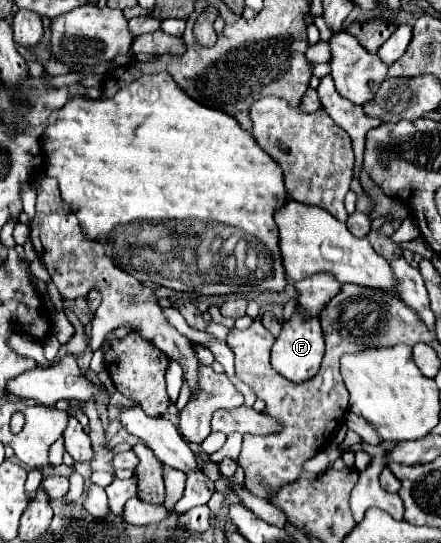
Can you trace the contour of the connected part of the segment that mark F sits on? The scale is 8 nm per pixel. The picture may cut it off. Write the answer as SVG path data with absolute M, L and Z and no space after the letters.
M294 313L292 319L282 325L282 333L272 347L272 367L282 377L294 383L302 383L312 379L314 373L320 371L322 357L324 357L324 335L322 335L320 321L310 321L310 325L306 325L306 321L302 321L302 317Z

